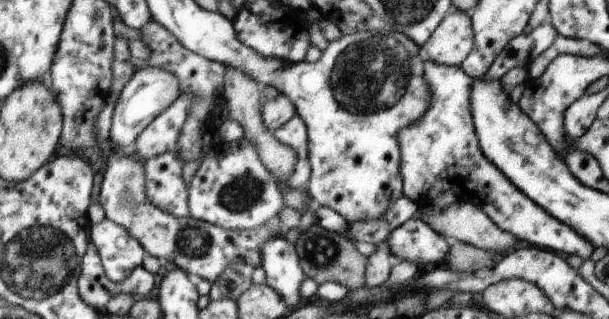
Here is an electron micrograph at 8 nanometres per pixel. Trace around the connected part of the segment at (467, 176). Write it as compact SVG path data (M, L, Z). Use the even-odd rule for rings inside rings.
M423 57L422 73L429 82L430 105L418 121L406 125L397 137L401 153L402 196L420 207L431 204L438 193L452 191L456 202L479 207L500 231L511 233L521 244L588 259L592 255L592 245L516 191L516 186L480 151L477 136L468 133L468 123L471 123L468 105L470 78L460 66L438 65Z

